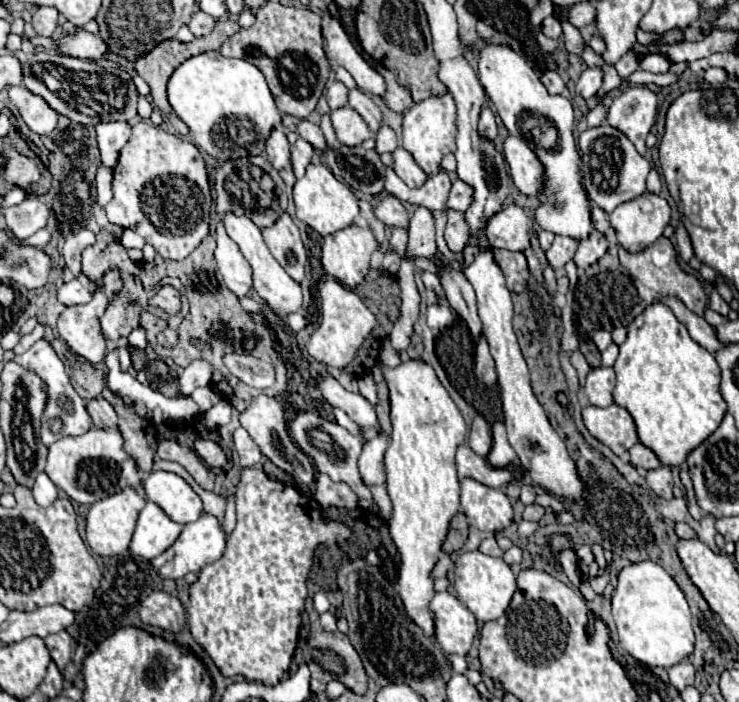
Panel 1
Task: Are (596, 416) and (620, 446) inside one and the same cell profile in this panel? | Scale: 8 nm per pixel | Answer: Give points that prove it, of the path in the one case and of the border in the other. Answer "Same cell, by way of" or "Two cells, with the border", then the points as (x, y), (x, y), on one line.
Same cell, by way of (603, 433)

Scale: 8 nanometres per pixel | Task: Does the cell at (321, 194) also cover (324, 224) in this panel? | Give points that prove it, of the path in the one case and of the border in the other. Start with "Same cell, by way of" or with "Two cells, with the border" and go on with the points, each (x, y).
Same cell, by way of (325, 209)

